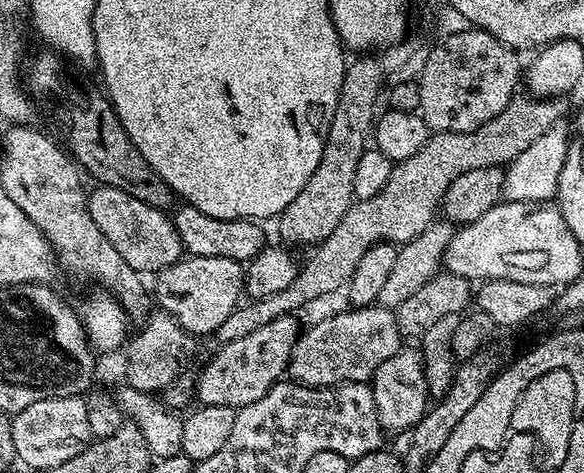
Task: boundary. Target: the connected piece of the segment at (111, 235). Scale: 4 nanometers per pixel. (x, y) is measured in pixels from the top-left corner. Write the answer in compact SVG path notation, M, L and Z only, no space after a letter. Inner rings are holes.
M103 185L93 188L93 191L91 188L87 192L90 217L94 217L94 225L102 229L106 241L118 249L122 261L126 261L130 269L141 273L159 273L182 258L185 250L178 237L178 229L165 212L138 201L138 197L130 197L130 193L122 193L122 189Z

